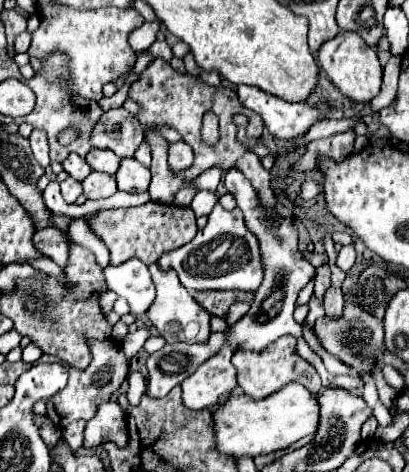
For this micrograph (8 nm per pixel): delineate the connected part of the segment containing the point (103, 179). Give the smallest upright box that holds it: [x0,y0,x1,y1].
[82,171,118,199]

